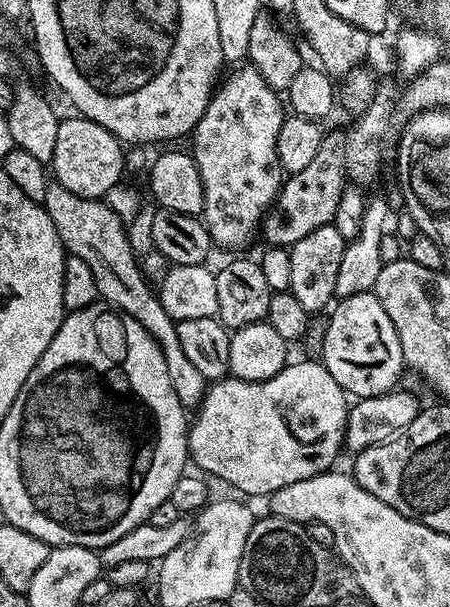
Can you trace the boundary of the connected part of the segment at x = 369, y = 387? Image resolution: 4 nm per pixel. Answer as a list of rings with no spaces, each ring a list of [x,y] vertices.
[[[373,291],[351,292],[343,297],[326,324],[321,363],[351,397],[365,398],[389,392],[397,385],[394,383],[398,375],[404,371],[401,340],[396,326]]]

